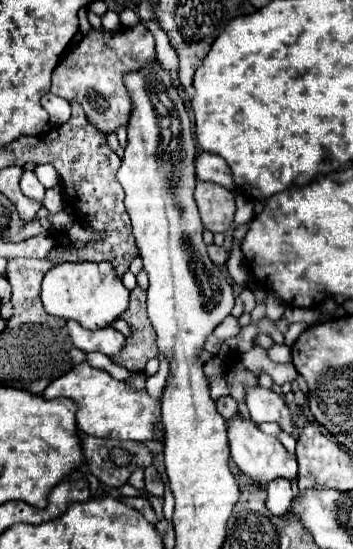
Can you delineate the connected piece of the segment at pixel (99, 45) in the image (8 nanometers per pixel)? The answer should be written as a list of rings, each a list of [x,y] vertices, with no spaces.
[[[143,24],[123,28],[117,34],[93,30],[75,50],[69,50],[63,56],[59,68],[55,70],[51,92],[65,100],[77,100],[83,106],[87,120],[99,128],[99,132],[109,136],[115,134],[119,126],[127,126],[127,120],[131,118],[131,98],[123,84],[123,76],[153,64],[155,58],[153,34]]]

